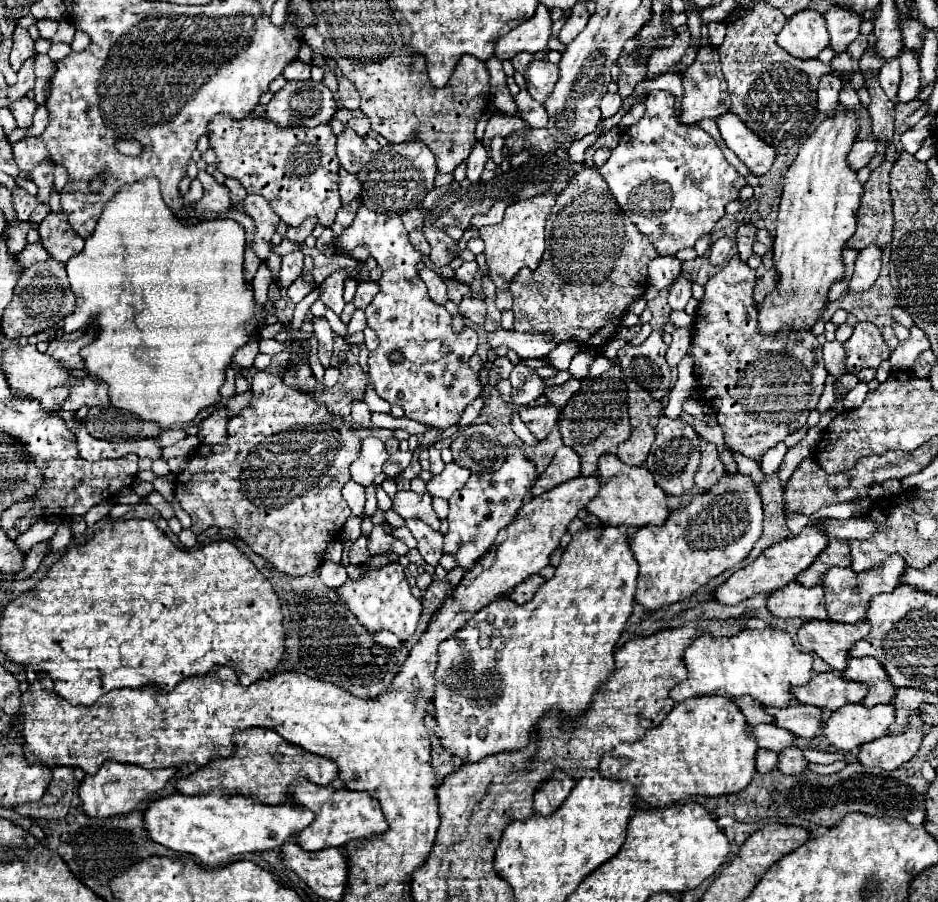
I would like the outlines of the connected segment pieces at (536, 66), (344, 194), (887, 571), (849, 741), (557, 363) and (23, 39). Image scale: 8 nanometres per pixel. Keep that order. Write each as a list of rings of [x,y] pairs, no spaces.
[[[531,61],[527,73],[525,73],[525,79],[527,79],[527,91],[531,93],[531,97],[539,103],[543,103],[553,87],[555,87],[555,81],[559,77],[559,71],[557,71],[557,65],[555,63],[549,63],[549,61]]]
[[[345,169],[339,171],[339,189],[341,189],[341,201],[351,203],[359,197],[359,181],[355,175],[347,173]]]
[[[889,555],[881,565],[873,567],[871,571],[865,573],[855,573],[853,569],[829,569],[823,577],[823,587],[825,587],[825,609],[829,613],[831,621],[841,621],[841,623],[857,623],[865,619],[865,613],[869,609],[869,601],[877,593],[889,593],[897,585],[901,585],[901,575],[905,571],[905,561],[901,555]]]
[[[863,703],[845,705],[831,713],[825,721],[825,737],[837,751],[851,751],[853,747],[861,747],[869,741],[875,741],[889,733],[889,725],[895,719],[895,707],[875,705],[865,707]]]
[[[559,343],[559,345],[547,355],[547,359],[551,361],[551,365],[553,365],[555,369],[563,371],[563,369],[569,367],[573,355],[577,355],[579,351],[581,351],[581,347],[577,347],[577,343]]]
[[[15,29],[15,33],[13,33],[13,49],[11,49],[11,67],[15,71],[19,71],[21,65],[33,55],[35,55],[33,39],[27,33],[27,29]]]

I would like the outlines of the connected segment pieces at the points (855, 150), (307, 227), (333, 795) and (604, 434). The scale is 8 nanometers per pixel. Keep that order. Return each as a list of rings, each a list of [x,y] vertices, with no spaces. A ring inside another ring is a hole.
[[[857,139],[857,141],[853,143],[849,155],[847,155],[849,167],[855,169],[855,171],[859,171],[861,167],[865,167],[865,165],[871,161],[871,157],[875,155],[875,149],[877,149],[875,141],[871,141],[871,139],[861,141],[861,139]]]
[[[309,217],[309,219],[305,219],[299,227],[289,227],[289,229],[287,229],[287,239],[289,239],[289,241],[303,243],[303,241],[311,235],[311,231],[313,231],[313,227],[315,227],[317,223],[319,223],[317,217]]]
[[[297,779],[293,787],[289,789],[293,795],[293,803],[303,805],[315,813],[315,821],[301,831],[301,835],[295,837],[295,841],[305,851],[321,851],[327,847],[343,847],[353,839],[371,837],[387,831],[387,821],[383,817],[383,811],[379,807],[379,801],[363,791],[349,791],[349,789],[335,789],[335,787],[321,787],[315,783],[309,783],[307,779]]]
[[[617,363],[611,365],[609,371],[595,379],[583,379],[579,391],[567,401],[559,415],[559,431],[563,443],[569,445],[581,457],[581,475],[589,477],[597,473],[599,457],[607,453],[615,453],[617,445],[621,445],[631,435],[629,415],[627,415],[627,395],[625,381],[621,377],[621,367]]]

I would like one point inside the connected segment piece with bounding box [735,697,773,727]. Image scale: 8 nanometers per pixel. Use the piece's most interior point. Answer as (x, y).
(754, 712)

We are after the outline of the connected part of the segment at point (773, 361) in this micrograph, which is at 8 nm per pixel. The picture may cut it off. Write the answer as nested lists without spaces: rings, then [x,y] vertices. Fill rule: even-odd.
[[[739,257],[731,259],[727,263],[727,267],[723,267],[721,271],[717,271],[707,283],[705,283],[705,297],[699,301],[699,307],[697,307],[697,313],[693,315],[693,343],[691,343],[691,359],[693,359],[693,373],[695,373],[695,381],[697,381],[697,393],[701,395],[699,399],[703,399],[705,405],[717,409],[717,421],[725,433],[725,443],[735,451],[735,453],[741,453],[749,459],[761,459],[765,455],[765,451],[781,441],[785,441],[787,435],[795,433],[797,429],[805,427],[807,423],[807,417],[809,413],[817,407],[817,401],[819,401],[819,395],[823,393],[823,385],[825,385],[825,379],[827,379],[827,369],[825,369],[825,363],[823,363],[823,353],[821,353],[821,345],[817,341],[817,337],[813,335],[813,331],[779,331],[777,335],[761,335],[759,327],[757,327],[757,303],[753,299],[753,289],[755,289],[755,283],[757,283],[757,275],[755,271],[743,263]]]

